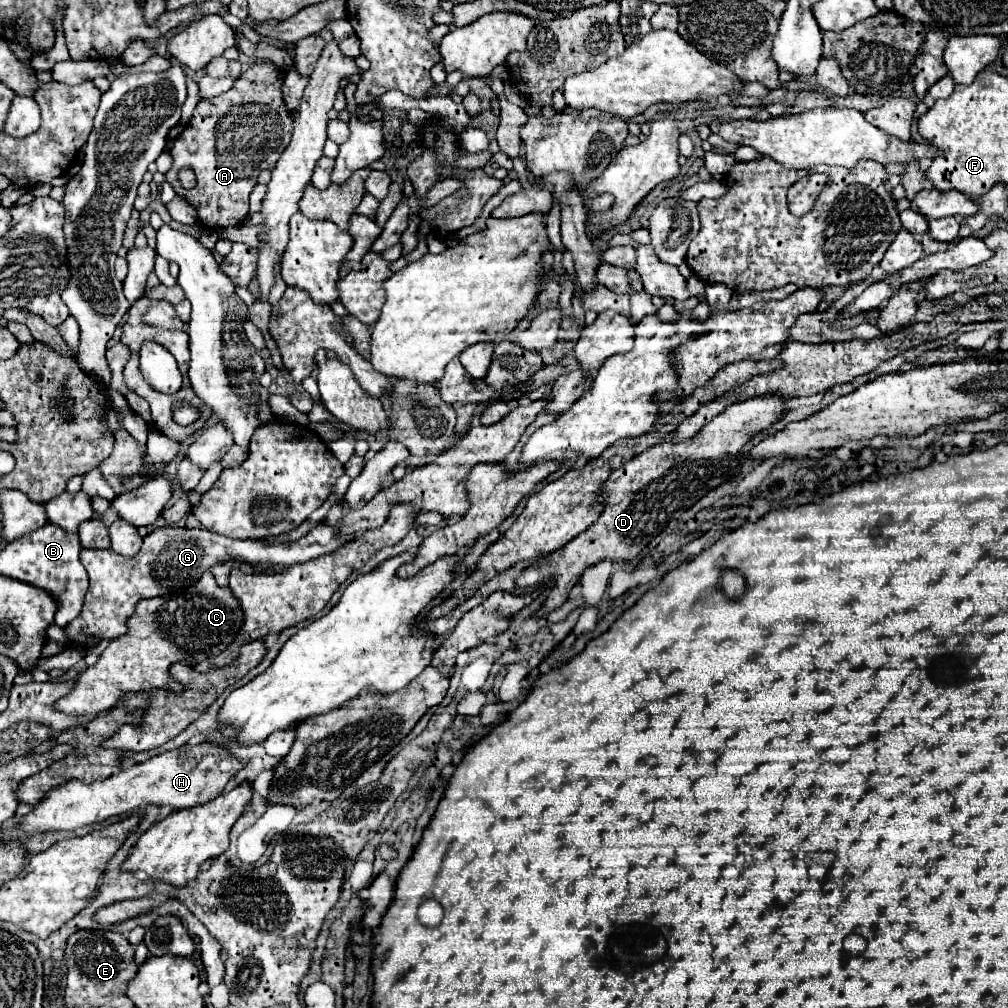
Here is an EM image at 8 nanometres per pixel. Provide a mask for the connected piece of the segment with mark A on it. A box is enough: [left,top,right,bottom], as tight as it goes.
[166,62,292,230]

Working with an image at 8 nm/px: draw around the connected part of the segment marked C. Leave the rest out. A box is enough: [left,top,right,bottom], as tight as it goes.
[54,572,244,716]

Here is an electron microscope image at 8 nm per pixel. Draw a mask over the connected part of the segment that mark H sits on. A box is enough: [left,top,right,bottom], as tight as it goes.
[20,742,244,834]

